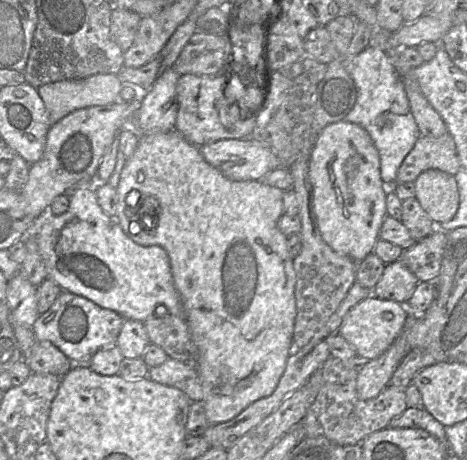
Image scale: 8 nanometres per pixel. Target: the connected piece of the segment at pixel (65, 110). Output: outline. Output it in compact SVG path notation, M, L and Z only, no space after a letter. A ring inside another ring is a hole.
M95 74L37 88L47 109L50 126L75 110L112 104L119 99L122 82L117 74Z

